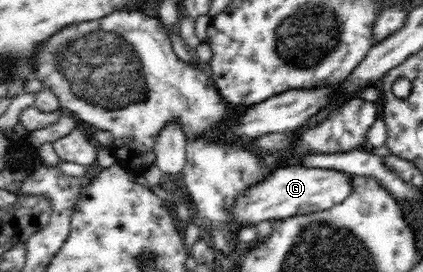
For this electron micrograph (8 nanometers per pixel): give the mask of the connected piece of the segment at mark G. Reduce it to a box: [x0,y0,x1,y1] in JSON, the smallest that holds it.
[234,165,356,226]

